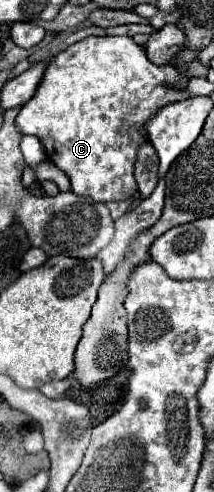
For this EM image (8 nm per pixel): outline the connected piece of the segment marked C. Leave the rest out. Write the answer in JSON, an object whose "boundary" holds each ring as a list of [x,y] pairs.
{"boundary":[[[88,36],[58,52],[46,66],[36,94],[22,106],[16,128],[22,134],[34,134],[46,148],[48,158],[64,170],[72,182],[72,192],[90,196],[96,202],[120,202],[136,192],[134,162],[136,150],[146,140],[144,122],[162,106],[186,100],[190,94],[178,86],[186,82],[170,64],[156,66],[148,60],[142,46],[130,36]]]}

